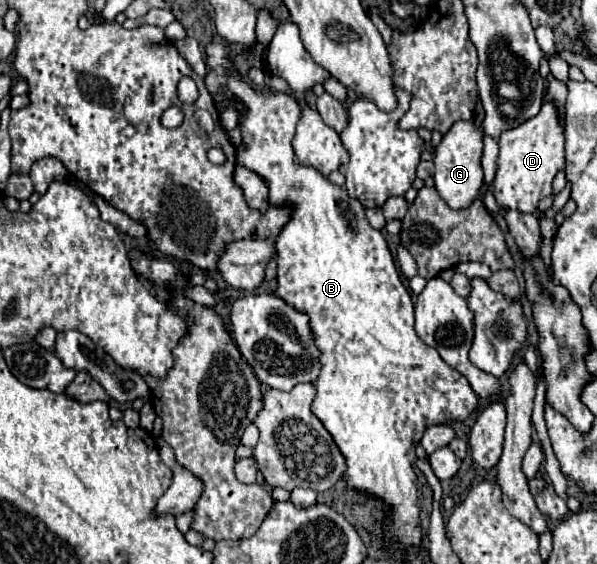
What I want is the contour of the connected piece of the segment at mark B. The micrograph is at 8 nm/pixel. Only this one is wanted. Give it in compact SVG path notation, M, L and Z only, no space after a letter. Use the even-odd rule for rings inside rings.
M210 43L208 49L206 49L206 65L208 65L208 75L206 75L206 87L210 91L210 95L214 97L214 101L218 103L218 111L224 111L226 107L234 107L240 111L242 105L248 107L248 115L242 117L242 139L244 139L244 147L238 147L238 163L256 171L260 177L266 179L268 183L268 189L270 189L270 205L286 205L286 203L292 203L294 205L294 213L292 213L292 219L290 223L280 231L280 235L276 237L276 251L278 251L278 297L282 297L286 303L290 303L292 307L296 307L298 311L304 311L310 315L310 327L314 331L314 337L316 337L316 345L318 349L322 351L322 357L320 357L320 363L322 363L322 371L316 379L316 399L312 403L312 413L324 423L324 427L330 431L330 435L334 437L336 445L340 447L342 455L346 457L346 463L348 463L348 469L346 469L346 481L350 487L354 489L360 489L360 491L368 491L370 495L376 495L376 497L382 497L388 505L390 505L390 511L392 511L392 521L390 525L386 527L390 537L386 537L388 543L394 543L394 539L398 539L400 543L404 545L410 545L410 547L422 547L422 527L420 527L420 517L418 517L418 497L416 497L416 473L414 473L414 447L416 443L422 439L424 431L432 425L438 425L438 423L454 423L454 421L464 421L470 417L470 413L476 409L478 405L478 395L474 393L474 389L470 387L470 383L456 371L452 369L448 363L442 361L442 357L438 355L438 351L430 345L426 345L424 341L420 341L420 337L416 335L414 331L414 305L412 305L412 299L406 291L406 287L402 285L400 281L400 275L394 267L394 259L392 259L392 253L388 249L388 243L386 239L382 237L380 231L372 229L370 223L366 221L366 215L364 215L364 207L358 199L350 199L350 195L346 193L344 187L338 187L338 185L332 185L320 171L312 169L312 167L304 167L296 161L296 155L294 155L294 149L292 149L292 139L294 139L294 133L296 133L296 123L300 119L300 107L298 103L288 97L286 93L270 93L268 89L256 93L250 85L246 85L242 81L242 77L238 75L232 75L228 71L228 61L226 61L226 47L222 43ZM222 83L226 83L232 93L242 101L242 103L236 103L236 101L230 101L226 97L226 93L220 89Z

